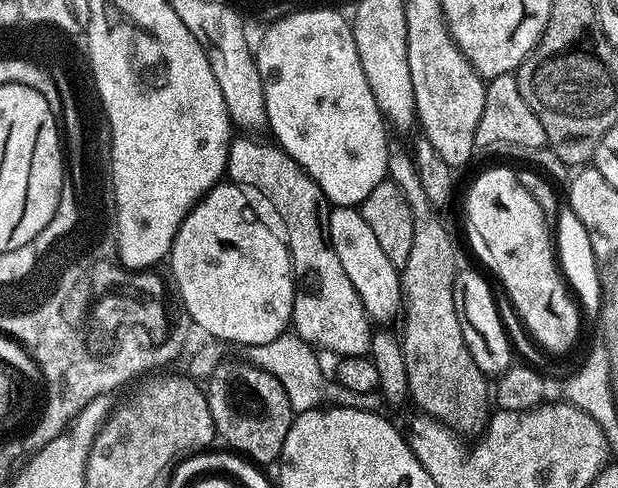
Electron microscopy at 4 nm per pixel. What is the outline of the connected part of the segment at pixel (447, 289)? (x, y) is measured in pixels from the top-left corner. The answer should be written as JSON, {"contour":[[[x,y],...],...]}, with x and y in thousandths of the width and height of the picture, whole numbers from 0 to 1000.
{"contour":[[[631,293],[626,361],[646,381],[646,389],[652,389],[652,406],[659,406],[659,422],[665,422],[665,457],[672,463],[665,523],[647,551],[655,658],[646,674],[646,695],[657,744],[660,809],[681,834],[676,838],[683,846],[702,852],[748,887],[777,887],[794,850],[794,787],[775,750],[769,750],[769,734],[762,734],[762,717],[756,717],[749,693],[736,602],[743,543],[733,484],[714,445],[715,436],[684,391],[675,336],[660,301]]]}

